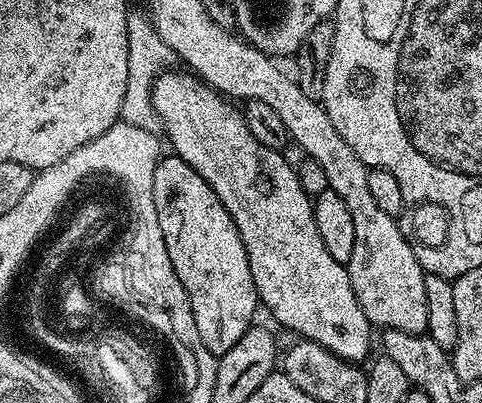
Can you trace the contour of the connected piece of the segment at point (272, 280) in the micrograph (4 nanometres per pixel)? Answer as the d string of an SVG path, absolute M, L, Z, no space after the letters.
M162 72L153 81L153 111L156 120L159 125L161 121L165 128L165 133L173 144L172 152L182 157L196 173L203 175L215 195L219 195L223 207L227 207L243 239L243 247L247 251L251 267L251 279L257 288L260 304L264 308L266 305L273 312L274 319L283 328L298 333L298 338L322 345L345 361L364 362L364 357L369 353L369 320L367 315L363 315L363 307L359 307L359 299L351 287L348 268L331 259L327 247L323 247L323 239L319 239L313 201L306 188L301 185L298 170L289 166L284 152L263 147L263 143L259 143L259 139L251 135L242 110L236 104L230 103L216 89L209 88L192 72L169 72Z

